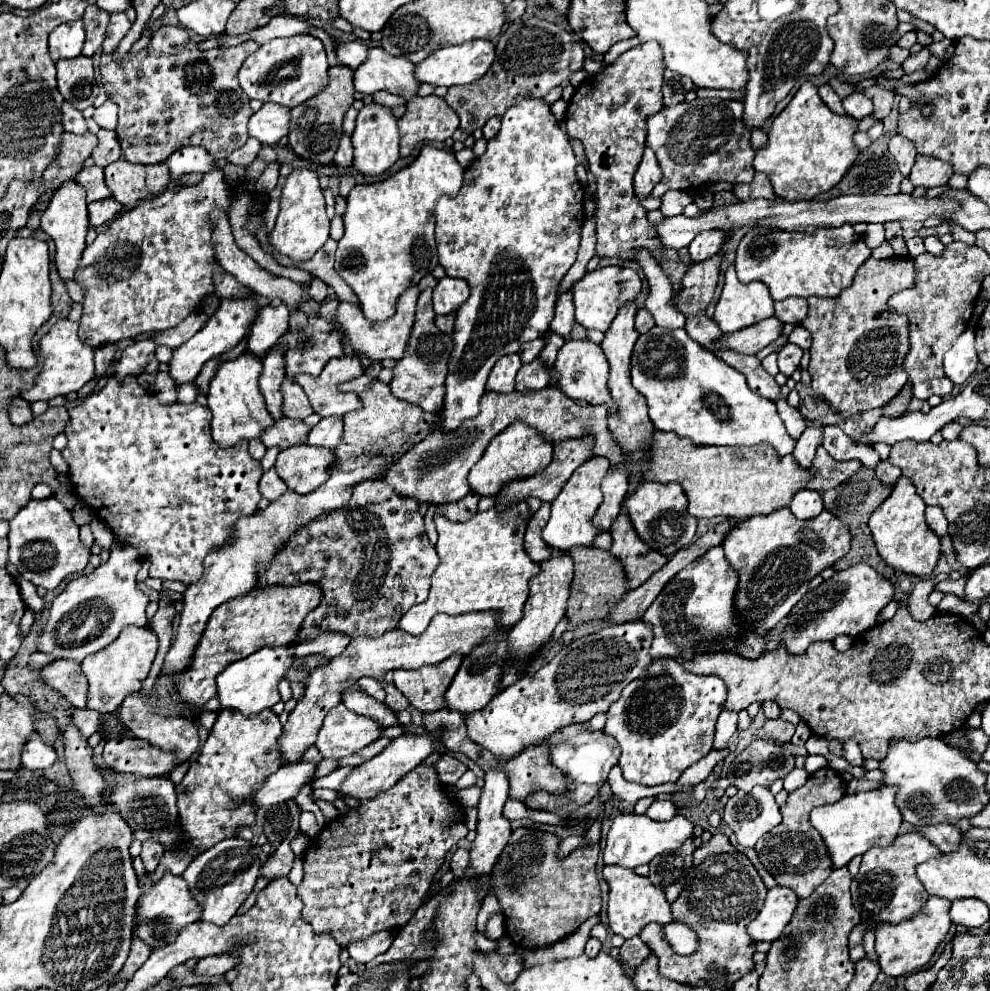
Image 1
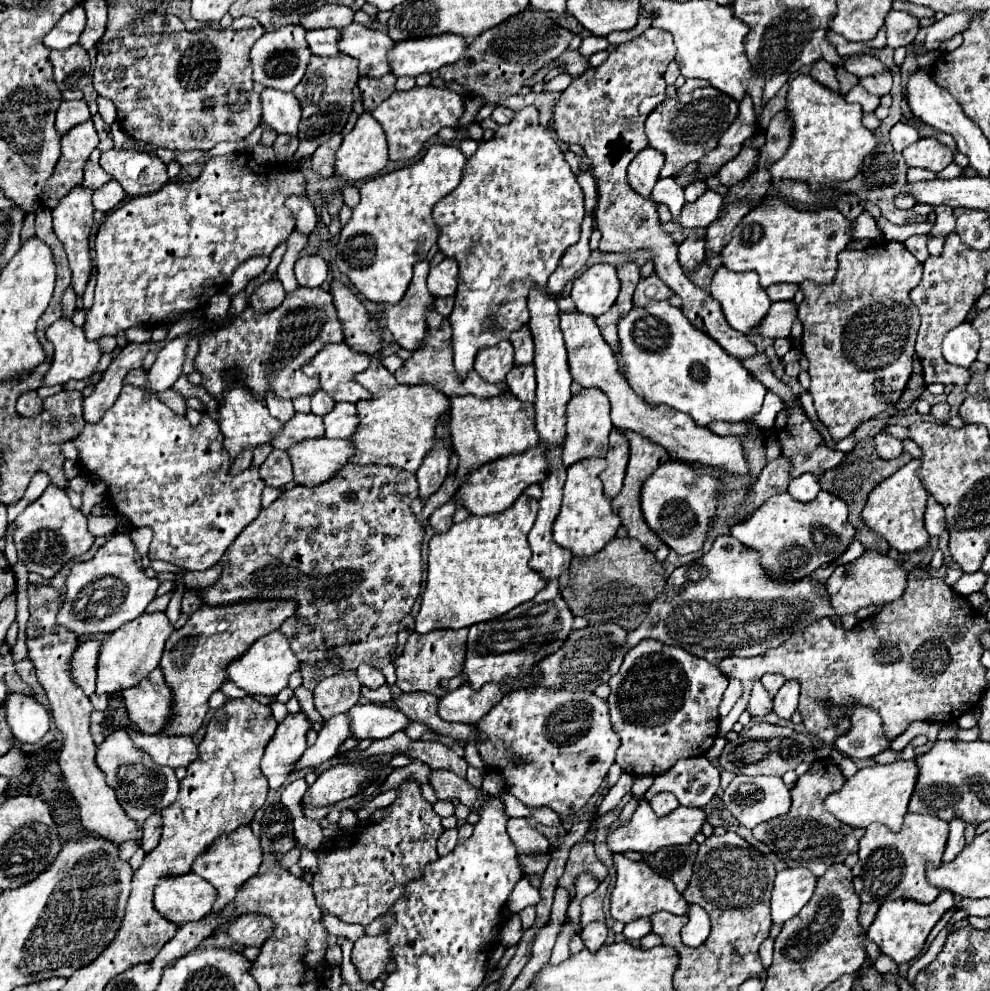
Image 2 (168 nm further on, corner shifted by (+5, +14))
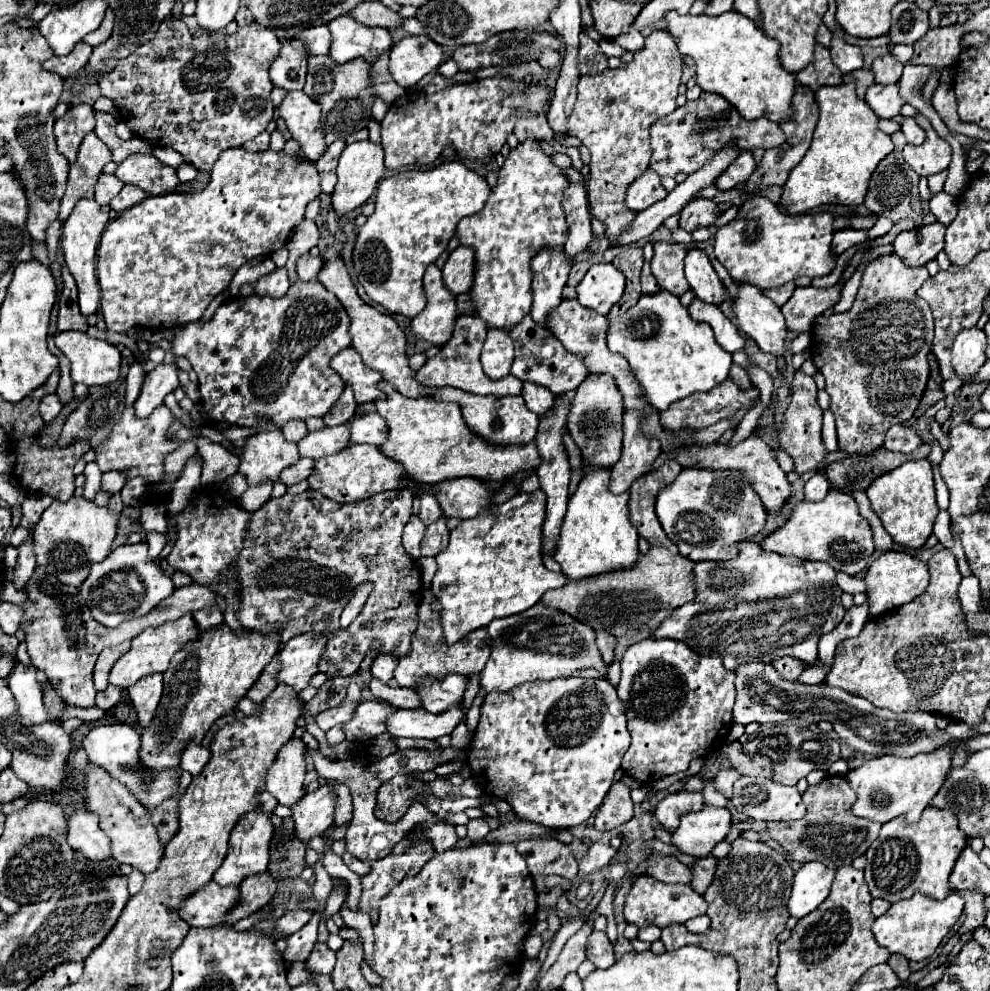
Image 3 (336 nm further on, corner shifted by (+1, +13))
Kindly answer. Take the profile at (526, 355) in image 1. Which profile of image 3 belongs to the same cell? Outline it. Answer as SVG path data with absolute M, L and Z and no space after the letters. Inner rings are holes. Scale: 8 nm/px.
M526 315L524 321L520 321L520 325L514 325L508 333L516 347L516 357L514 357L510 373L518 377L520 381L532 381L550 389L554 395L564 395L576 389L588 377L584 359L580 355L566 351L566 347L554 337L554 333L538 325L530 315Z

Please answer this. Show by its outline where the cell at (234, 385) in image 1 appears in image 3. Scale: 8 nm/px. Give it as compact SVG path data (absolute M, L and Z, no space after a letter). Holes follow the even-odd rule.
M260 429L258 435L250 437L244 455L240 457L240 473L248 479L248 485L260 485L264 481L276 483L280 473L298 463L298 447L284 441L280 429Z

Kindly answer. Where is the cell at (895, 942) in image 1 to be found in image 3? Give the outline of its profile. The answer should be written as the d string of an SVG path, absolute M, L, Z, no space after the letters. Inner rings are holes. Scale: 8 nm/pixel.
M914 893L914 897L894 903L884 915L880 915L872 925L872 933L876 941L890 953L900 953L910 961L924 961L934 955L942 939L952 931L952 927L962 915L962 909L964 899L958 893L950 893L942 901L922 893Z

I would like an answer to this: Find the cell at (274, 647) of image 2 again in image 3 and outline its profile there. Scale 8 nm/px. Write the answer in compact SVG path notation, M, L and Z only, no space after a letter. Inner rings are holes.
M304 633L290 639L278 653L282 667L278 673L278 681L290 685L296 691L306 689L310 679L318 673L318 663L324 655L326 643L326 633Z

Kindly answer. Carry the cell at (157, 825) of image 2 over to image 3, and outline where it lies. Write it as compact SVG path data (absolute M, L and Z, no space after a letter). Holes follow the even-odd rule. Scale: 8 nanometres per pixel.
M170 797L168 801L164 801L164 805L158 805L152 811L152 821L158 829L158 837L160 841L166 845L172 841L172 837L178 831L178 799Z

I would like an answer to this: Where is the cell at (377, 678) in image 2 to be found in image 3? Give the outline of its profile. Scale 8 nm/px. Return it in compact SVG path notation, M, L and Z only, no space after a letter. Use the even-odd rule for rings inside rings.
M382 653L382 655L378 655L378 657L374 659L370 673L372 673L374 677L378 677L380 681L388 683L388 681L394 677L396 661L398 661L398 657L394 657L394 655L390 655L390 653Z

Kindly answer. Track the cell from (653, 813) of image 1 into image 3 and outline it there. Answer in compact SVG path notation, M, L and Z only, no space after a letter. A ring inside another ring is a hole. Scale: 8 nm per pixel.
M678 791L678 793L670 793L666 795L654 809L654 819L658 821L658 825L666 831L674 831L680 823L680 817L690 813L690 811L700 811L704 809L704 797L700 791Z

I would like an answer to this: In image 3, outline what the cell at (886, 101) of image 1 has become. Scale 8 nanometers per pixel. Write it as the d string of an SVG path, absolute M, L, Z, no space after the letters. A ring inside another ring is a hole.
M892 53L876 57L874 63L872 63L872 71L876 75L876 83L882 83L882 85L896 83L902 77L902 69L904 69L904 65Z

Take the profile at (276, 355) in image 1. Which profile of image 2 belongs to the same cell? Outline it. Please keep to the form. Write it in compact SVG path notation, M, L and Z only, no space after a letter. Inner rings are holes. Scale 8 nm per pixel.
M266 392L266 406L270 410L270 414L274 418L278 418L280 422L286 422L288 416L292 416L294 408L292 408L292 402L290 400L282 400L280 396L276 396L274 392Z

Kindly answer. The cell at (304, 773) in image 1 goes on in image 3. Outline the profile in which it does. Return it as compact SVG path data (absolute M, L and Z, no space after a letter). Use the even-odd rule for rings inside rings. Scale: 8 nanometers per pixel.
M378 699L362 701L356 709L356 717L344 723L344 733L348 741L366 741L370 737L378 737L386 731L386 719L396 713L398 707L390 703L382 703Z

